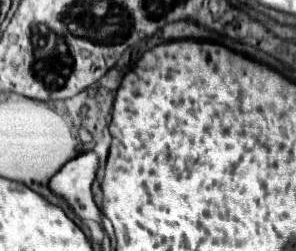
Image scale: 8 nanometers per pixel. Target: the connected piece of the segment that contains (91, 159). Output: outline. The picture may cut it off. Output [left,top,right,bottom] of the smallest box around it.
[50,151,100,221]

